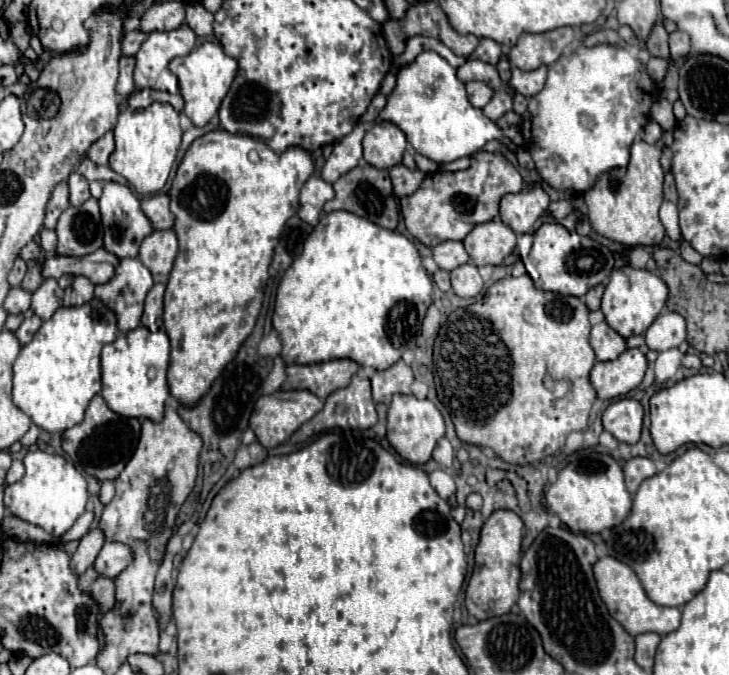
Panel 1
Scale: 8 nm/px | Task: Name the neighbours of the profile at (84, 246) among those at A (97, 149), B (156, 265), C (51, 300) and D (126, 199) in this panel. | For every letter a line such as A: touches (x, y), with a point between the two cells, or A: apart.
A: apart
B: apart
C: apart
D: touches (101, 222)

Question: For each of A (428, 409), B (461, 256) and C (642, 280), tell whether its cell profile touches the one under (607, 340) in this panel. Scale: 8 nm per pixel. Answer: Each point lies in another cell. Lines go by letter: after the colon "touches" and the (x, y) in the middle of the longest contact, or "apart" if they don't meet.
A: apart
B: apart
C: touches (613, 329)

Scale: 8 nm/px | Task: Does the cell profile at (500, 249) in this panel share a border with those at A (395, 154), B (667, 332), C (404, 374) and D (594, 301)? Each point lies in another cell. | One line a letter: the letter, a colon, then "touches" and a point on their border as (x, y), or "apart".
A: apart
B: apart
C: apart
D: apart

